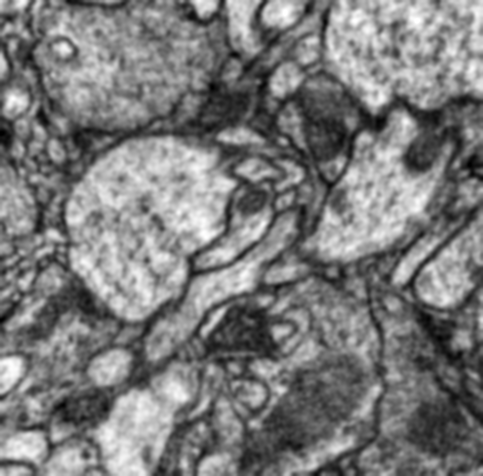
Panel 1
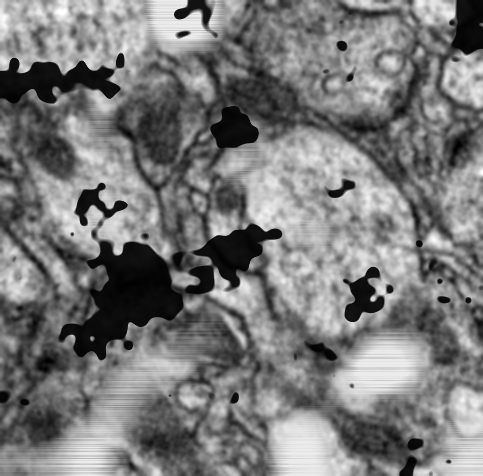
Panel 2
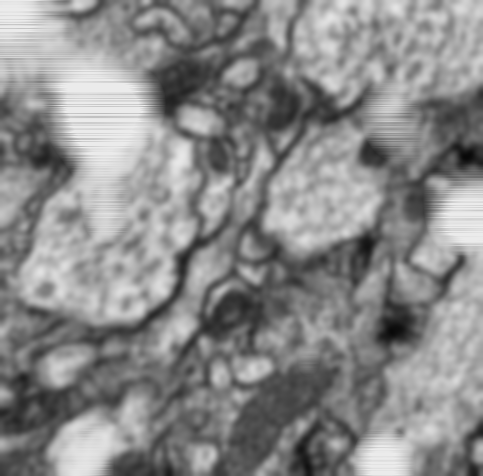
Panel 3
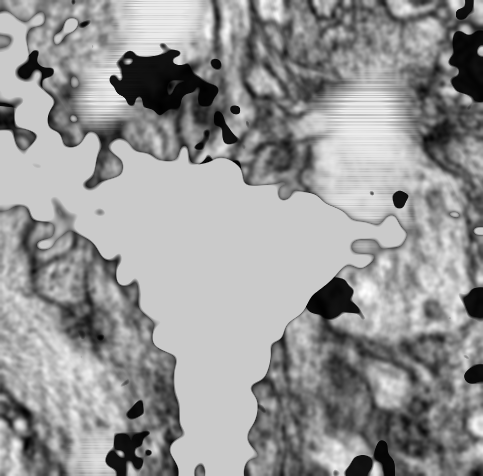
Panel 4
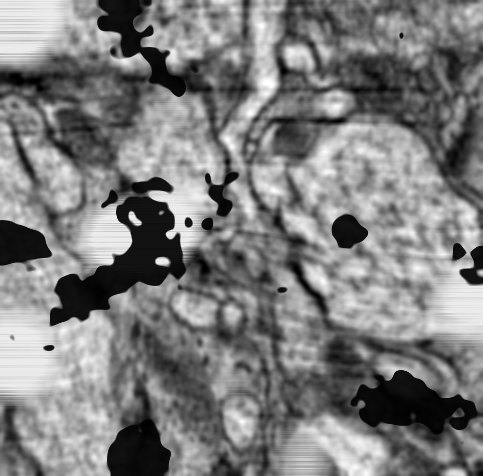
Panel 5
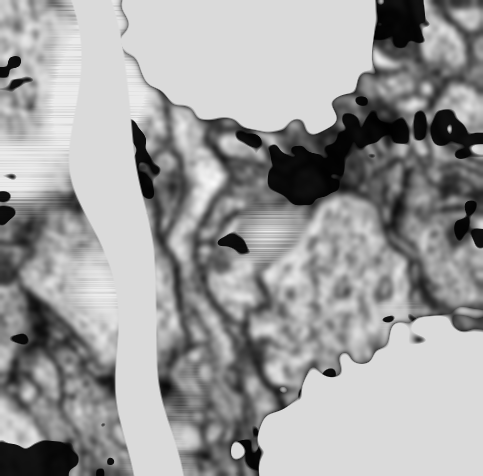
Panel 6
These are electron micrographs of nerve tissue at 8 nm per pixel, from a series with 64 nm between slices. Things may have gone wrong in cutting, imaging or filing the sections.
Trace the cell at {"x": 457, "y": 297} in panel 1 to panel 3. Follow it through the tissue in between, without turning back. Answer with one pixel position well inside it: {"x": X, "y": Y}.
{"x": 438, "y": 252}

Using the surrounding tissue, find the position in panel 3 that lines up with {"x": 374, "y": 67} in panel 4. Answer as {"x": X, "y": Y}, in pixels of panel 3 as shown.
{"x": 114, "y": 61}

